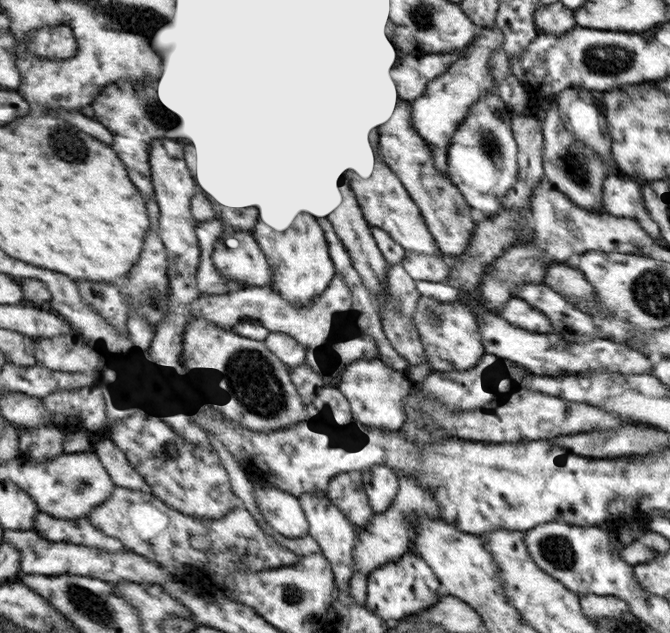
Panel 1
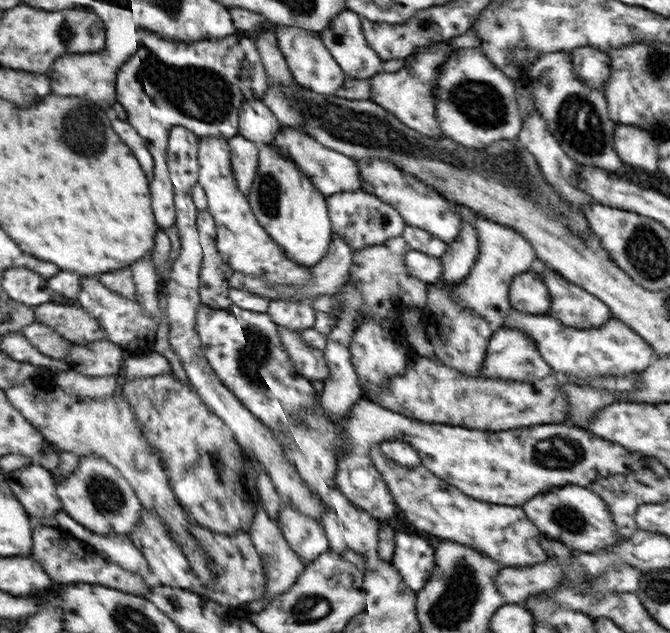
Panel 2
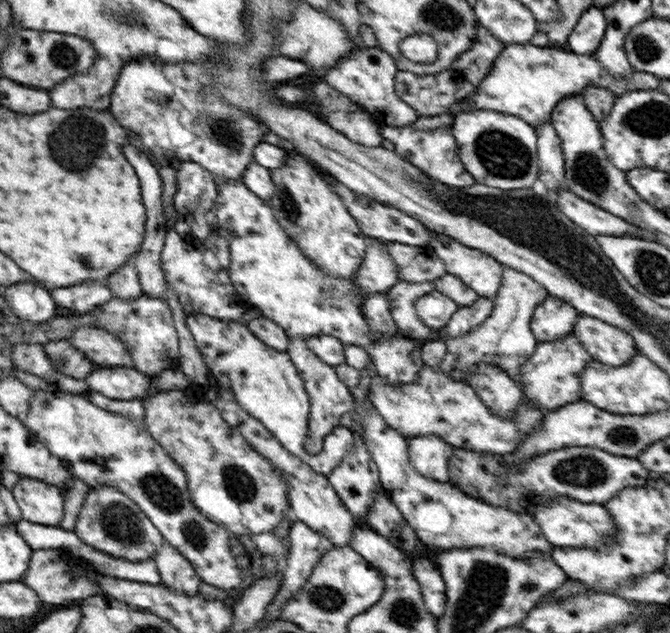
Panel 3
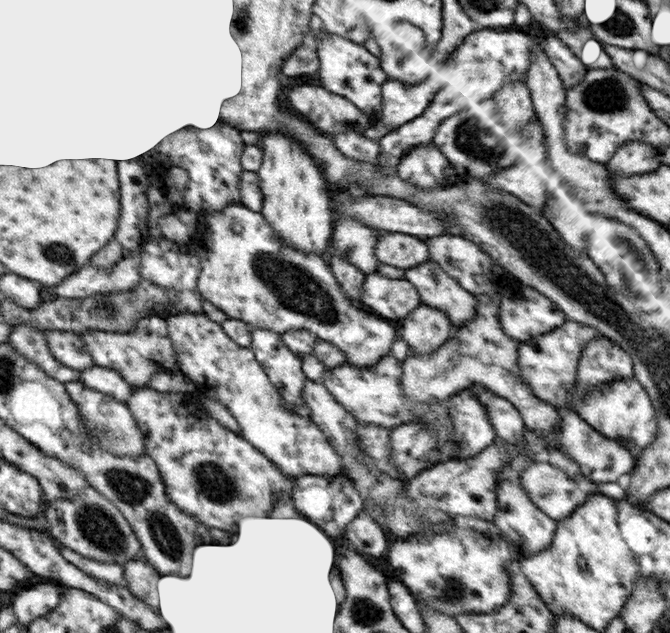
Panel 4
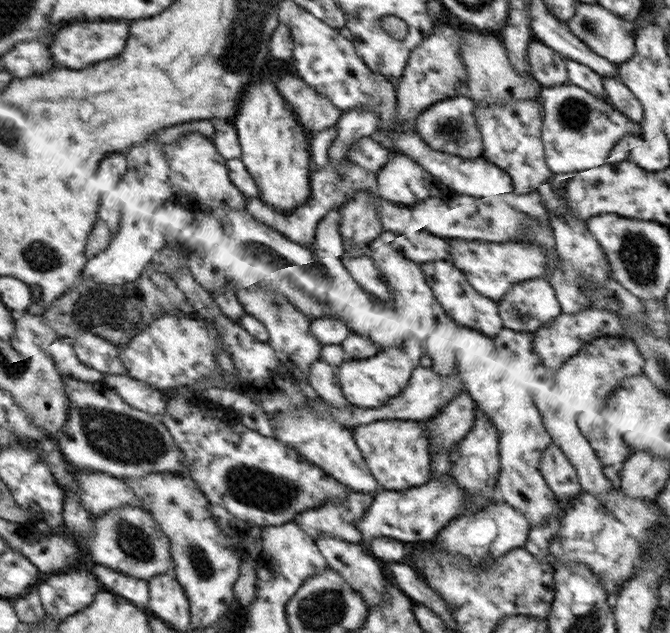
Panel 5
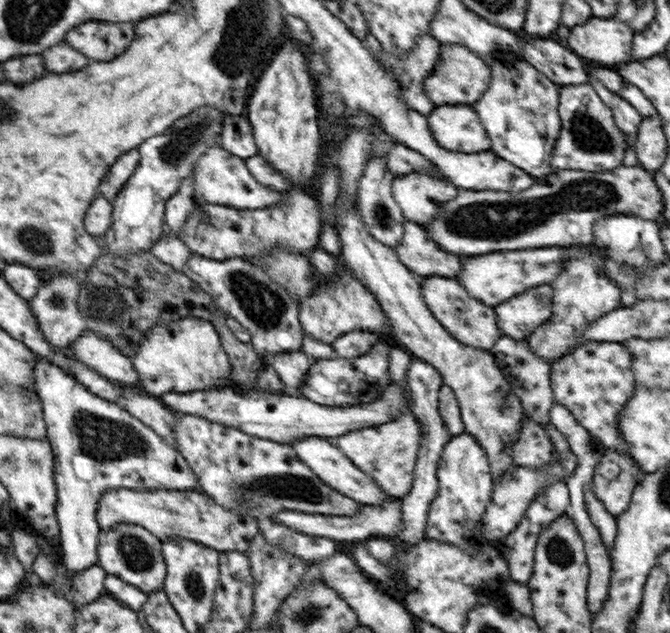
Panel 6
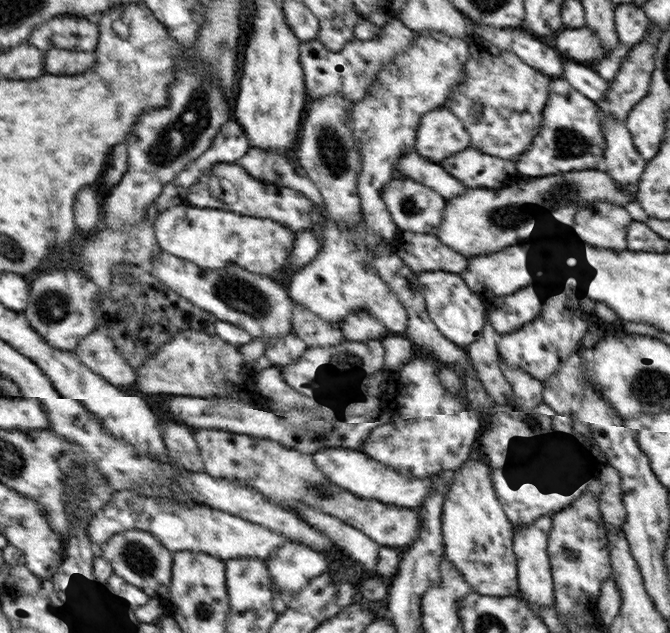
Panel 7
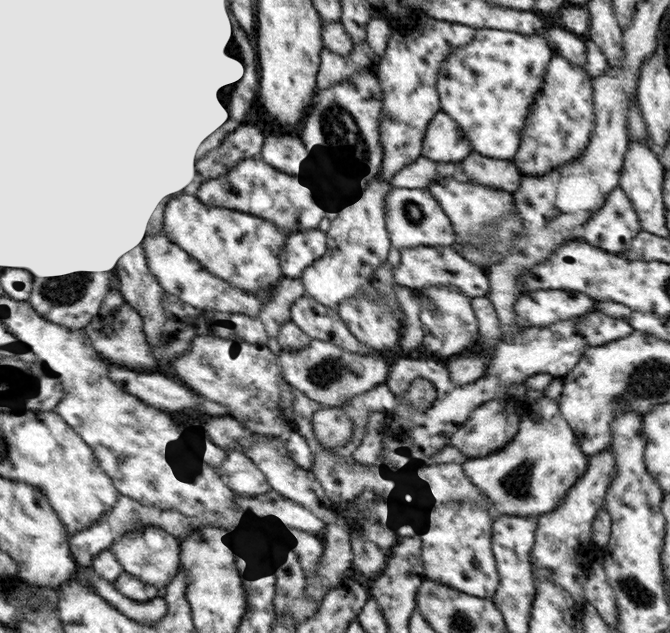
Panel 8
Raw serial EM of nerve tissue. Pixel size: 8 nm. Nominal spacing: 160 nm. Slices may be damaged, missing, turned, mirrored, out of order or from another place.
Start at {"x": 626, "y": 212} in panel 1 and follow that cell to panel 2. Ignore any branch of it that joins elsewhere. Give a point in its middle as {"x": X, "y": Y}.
{"x": 632, "y": 145}

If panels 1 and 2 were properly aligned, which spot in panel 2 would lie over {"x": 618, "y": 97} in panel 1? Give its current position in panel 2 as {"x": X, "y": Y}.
{"x": 634, "y": 63}

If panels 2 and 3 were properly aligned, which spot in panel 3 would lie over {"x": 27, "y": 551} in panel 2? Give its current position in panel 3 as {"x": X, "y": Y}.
{"x": 32, "y": 569}

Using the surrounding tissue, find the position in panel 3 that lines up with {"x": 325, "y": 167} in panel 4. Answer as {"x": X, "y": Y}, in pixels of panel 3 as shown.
{"x": 345, "y": 170}

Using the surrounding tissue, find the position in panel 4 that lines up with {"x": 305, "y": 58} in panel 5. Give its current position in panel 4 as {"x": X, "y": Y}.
{"x": 333, "y": 73}

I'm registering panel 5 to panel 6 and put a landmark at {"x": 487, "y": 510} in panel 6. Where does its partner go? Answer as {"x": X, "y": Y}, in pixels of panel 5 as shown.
{"x": 502, "y": 512}

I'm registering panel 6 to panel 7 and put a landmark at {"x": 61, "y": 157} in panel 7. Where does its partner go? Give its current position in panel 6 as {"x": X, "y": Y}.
{"x": 75, "y": 152}

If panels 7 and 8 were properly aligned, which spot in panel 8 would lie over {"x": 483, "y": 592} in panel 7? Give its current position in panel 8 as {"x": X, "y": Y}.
{"x": 460, "y": 589}

